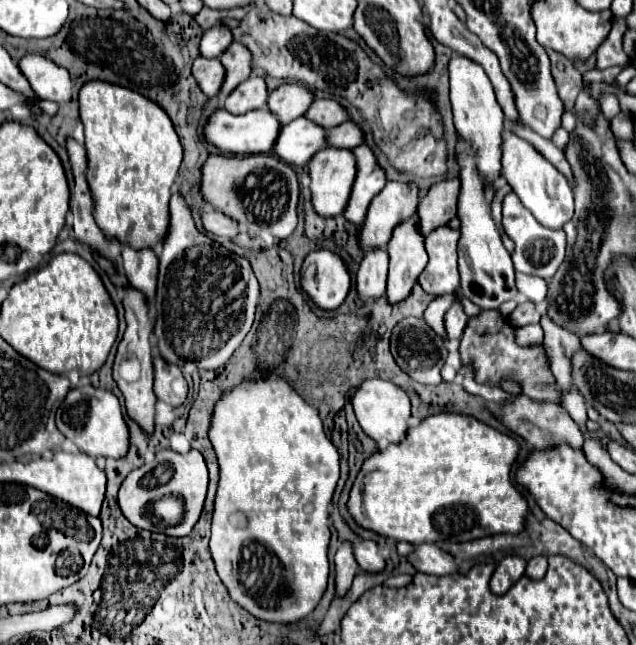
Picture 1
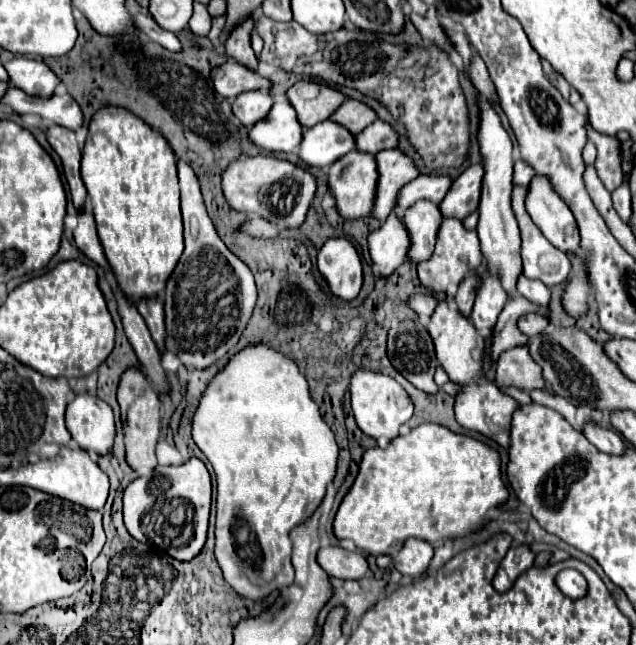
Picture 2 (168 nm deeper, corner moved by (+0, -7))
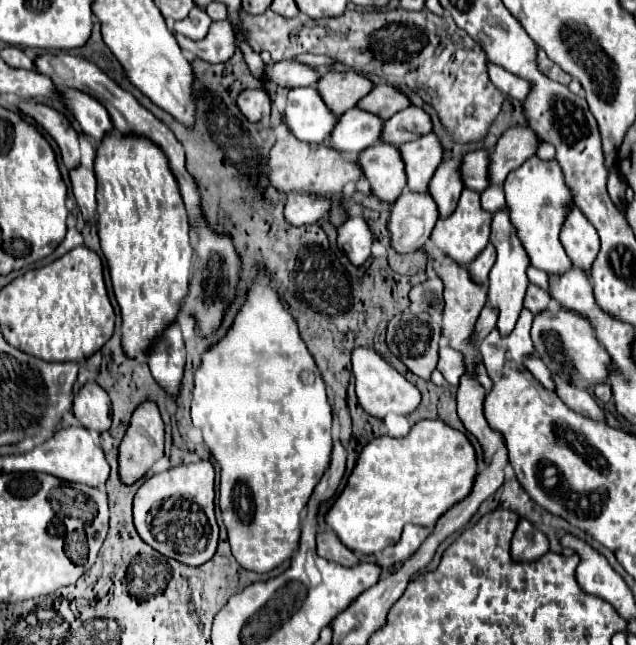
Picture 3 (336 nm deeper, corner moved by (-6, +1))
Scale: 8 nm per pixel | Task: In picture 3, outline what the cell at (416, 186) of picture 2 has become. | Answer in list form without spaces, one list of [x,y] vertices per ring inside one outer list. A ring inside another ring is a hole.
[[[477,149],[473,153],[467,153],[463,157],[461,175],[465,181],[465,187],[477,189],[479,193],[489,187],[489,149]]]

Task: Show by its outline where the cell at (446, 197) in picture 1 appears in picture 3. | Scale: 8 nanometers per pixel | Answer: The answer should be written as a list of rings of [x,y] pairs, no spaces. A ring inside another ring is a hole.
[[[509,127],[501,135],[497,147],[491,151],[491,183],[503,183],[509,171],[517,169],[521,163],[525,163],[529,157],[537,153],[539,143],[539,135],[531,127]]]

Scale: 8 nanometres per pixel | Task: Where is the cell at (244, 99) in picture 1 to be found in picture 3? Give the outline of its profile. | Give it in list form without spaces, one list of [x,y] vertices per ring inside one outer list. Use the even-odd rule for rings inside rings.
[[[245,89],[237,97],[237,107],[249,121],[257,123],[271,111],[271,99],[265,89]]]

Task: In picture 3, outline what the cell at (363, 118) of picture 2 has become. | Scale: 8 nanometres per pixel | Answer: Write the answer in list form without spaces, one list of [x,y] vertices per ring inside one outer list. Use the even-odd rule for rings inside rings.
[[[379,83],[369,95],[365,95],[357,107],[365,109],[365,111],[373,111],[373,115],[379,115],[383,121],[391,119],[395,113],[403,111],[405,107],[409,107],[411,101],[409,97],[393,87],[393,85],[387,85],[387,83]]]

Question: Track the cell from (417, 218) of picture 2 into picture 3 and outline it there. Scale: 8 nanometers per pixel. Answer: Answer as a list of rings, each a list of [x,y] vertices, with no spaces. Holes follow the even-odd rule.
[[[445,159],[437,167],[429,183],[429,193],[433,193],[441,217],[447,217],[451,209],[455,209],[459,195],[465,189],[459,169],[461,169],[461,159]]]

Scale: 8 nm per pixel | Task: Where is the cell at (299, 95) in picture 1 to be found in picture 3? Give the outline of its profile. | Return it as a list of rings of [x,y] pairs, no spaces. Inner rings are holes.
[[[331,71],[317,83],[323,101],[337,115],[353,109],[373,87],[373,81],[357,71]]]

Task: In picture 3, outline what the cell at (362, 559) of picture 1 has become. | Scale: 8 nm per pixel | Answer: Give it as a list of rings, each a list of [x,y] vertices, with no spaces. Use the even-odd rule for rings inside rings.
[[[325,531],[325,533],[319,533],[317,535],[317,555],[327,559],[327,561],[333,561],[333,563],[339,563],[339,565],[345,565],[345,567],[353,567],[359,563],[357,555],[353,551],[349,551],[333,531]]]

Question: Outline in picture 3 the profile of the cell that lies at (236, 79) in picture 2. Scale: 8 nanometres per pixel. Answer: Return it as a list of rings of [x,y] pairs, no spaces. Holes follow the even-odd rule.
[[[281,61],[281,63],[271,63],[265,67],[265,73],[269,81],[273,81],[271,87],[307,87],[307,85],[317,85],[321,79],[321,73],[309,65],[303,65],[299,61]]]

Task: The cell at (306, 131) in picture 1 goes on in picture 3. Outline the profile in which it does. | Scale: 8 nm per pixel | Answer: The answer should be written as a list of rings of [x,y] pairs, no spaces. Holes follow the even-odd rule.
[[[355,107],[339,117],[337,129],[331,133],[329,145],[343,153],[361,153],[381,139],[381,129],[381,117],[373,117],[373,113]]]

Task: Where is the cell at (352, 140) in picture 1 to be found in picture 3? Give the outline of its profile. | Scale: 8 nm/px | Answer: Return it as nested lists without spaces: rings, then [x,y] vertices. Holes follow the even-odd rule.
[[[411,105],[393,115],[389,121],[385,121],[383,141],[391,145],[403,145],[427,135],[431,129],[433,129],[431,117],[421,107]]]

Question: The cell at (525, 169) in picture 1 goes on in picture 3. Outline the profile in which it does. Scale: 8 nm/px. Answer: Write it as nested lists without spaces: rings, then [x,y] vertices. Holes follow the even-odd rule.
[[[571,209],[565,221],[565,229],[561,229],[561,243],[575,269],[591,269],[599,253],[599,237],[595,227],[579,209]]]

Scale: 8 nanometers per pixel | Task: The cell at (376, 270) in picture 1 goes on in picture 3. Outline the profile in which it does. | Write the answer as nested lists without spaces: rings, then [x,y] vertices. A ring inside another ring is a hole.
[[[403,189],[401,197],[391,207],[389,233],[391,247],[397,253],[413,253],[427,243],[433,225],[439,219],[437,203],[425,193],[413,193]]]

